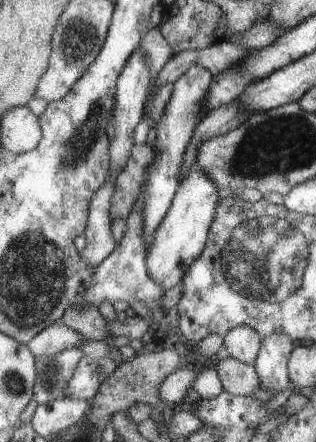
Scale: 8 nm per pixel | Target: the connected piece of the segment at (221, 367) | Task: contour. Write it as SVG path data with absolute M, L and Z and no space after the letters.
M229 355L213 365L222 387L232 395L249 395L258 388L258 376L254 365L246 365Z

